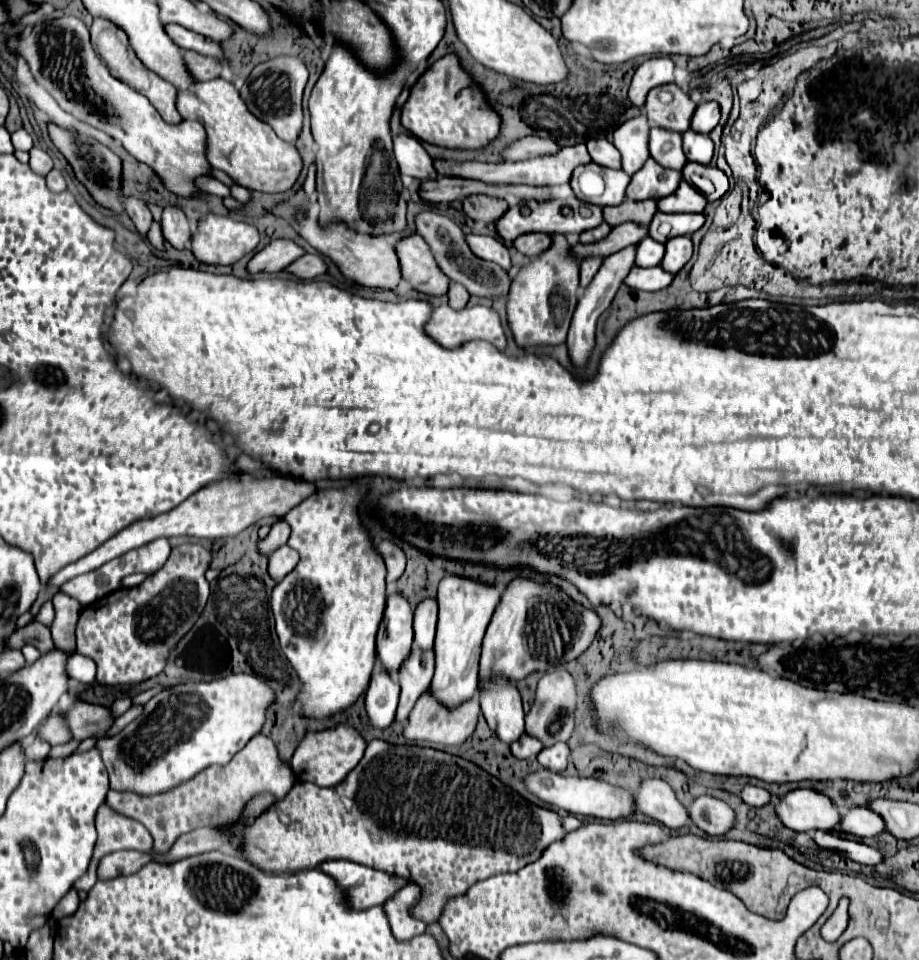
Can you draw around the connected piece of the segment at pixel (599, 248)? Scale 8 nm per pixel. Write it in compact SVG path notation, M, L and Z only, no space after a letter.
M624 222L616 228L612 228L612 232L608 234L608 238L604 238L604 242L576 244L576 254L580 254L580 258L586 258L588 252L590 254L594 252L594 254L600 254L602 258L606 258L626 246L638 244L646 234L648 234L648 226L636 224L636 222Z

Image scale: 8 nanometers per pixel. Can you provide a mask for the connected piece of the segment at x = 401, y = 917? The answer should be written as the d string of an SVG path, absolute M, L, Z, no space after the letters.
M408 882L404 890L400 890L398 894L386 900L388 920L390 920L390 926L396 938L412 938L426 930L426 922L410 914L410 910L422 900L422 896L424 896L424 890L420 890L416 882Z

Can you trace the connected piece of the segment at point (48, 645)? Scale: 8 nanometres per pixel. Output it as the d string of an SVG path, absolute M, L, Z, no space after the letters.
M30 622L24 628L18 628L12 636L8 636L6 640L6 648L22 648L24 644L32 644L40 650L40 654L46 654L50 650L54 650L54 642L50 636L50 628L48 626L40 626L38 622Z

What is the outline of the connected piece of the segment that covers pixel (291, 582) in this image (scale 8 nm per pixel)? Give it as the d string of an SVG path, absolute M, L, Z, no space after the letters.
M350 486L344 490L326 488L314 492L284 516L292 528L288 546L298 550L300 564L274 586L270 606L280 648L300 680L300 690L294 698L294 714L302 718L328 720L350 708L368 690L376 662L376 632L386 606L386 568L358 522L356 510L364 492L364 486Z

